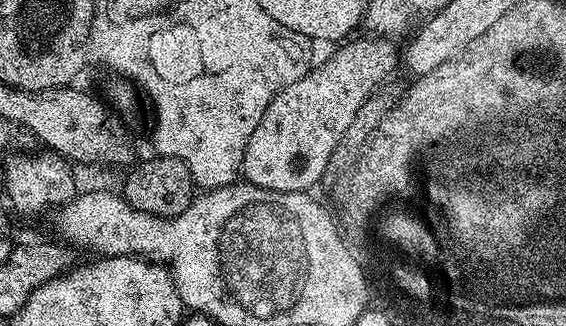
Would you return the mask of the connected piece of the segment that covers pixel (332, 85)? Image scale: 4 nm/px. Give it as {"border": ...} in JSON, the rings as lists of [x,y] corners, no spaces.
{"border":[[[371,39],[371,40],[372,41],[353,40],[351,43],[348,43],[348,44],[353,43],[353,45],[345,44],[343,47],[340,47],[340,48],[345,47],[345,49],[338,50],[337,53],[333,55],[333,57],[326,58],[325,61],[321,63],[321,65],[319,62],[319,64],[317,64],[315,67],[309,69],[309,71],[306,75],[302,75],[302,79],[298,79],[294,83],[290,83],[286,87],[282,87],[281,89],[278,90],[278,92],[276,92],[276,94],[274,95],[274,99],[270,99],[270,103],[266,107],[266,111],[264,112],[264,114],[262,115],[262,119],[258,123],[258,127],[254,127],[254,135],[250,135],[250,139],[246,143],[246,151],[244,152],[244,163],[242,166],[242,177],[243,177],[243,180],[245,182],[247,182],[247,184],[256,185],[258,188],[269,189],[270,191],[278,191],[279,193],[303,193],[305,191],[311,190],[311,188],[310,188],[311,185],[314,185],[314,187],[316,187],[321,184],[321,181],[323,179],[323,172],[326,171],[326,165],[329,163],[331,155],[334,154],[334,149],[335,149],[335,147],[337,147],[338,141],[340,139],[342,139],[342,134],[344,134],[344,132],[346,131],[346,127],[350,127],[350,123],[354,123],[354,119],[358,115],[358,107],[362,107],[362,103],[366,103],[366,99],[368,97],[372,96],[373,93],[377,92],[377,90],[379,90],[381,88],[381,86],[383,86],[380,84],[382,84],[383,81],[386,80],[387,77],[390,76],[391,73],[395,71],[396,65],[397,65],[397,69],[398,69],[398,49],[397,49],[397,53],[396,53],[395,47],[392,46],[395,44],[389,43],[387,40],[384,40],[384,39]]]}

